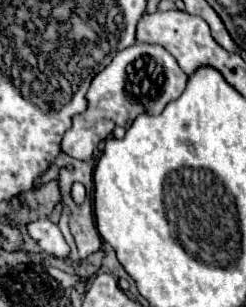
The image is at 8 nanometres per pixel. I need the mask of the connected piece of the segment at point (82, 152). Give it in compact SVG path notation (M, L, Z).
M135 43L115 55L115 59L93 79L87 101L89 107L85 113L73 117L73 127L65 133L61 141L63 153L87 161L93 157L95 147L105 141L115 125L129 127L137 115L159 115L165 105L177 99L187 85L187 75L181 71L179 63L169 55L161 45Z

